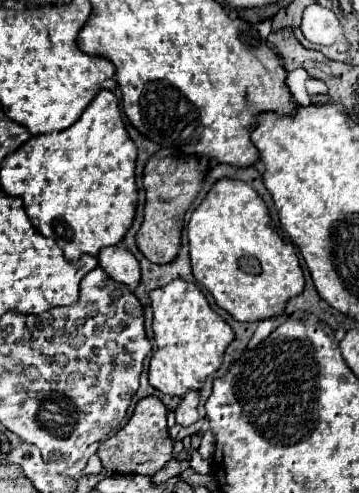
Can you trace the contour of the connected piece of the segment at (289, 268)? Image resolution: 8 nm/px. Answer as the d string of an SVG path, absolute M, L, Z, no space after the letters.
M221 179L213 185L205 201L195 209L189 221L189 251L195 279L213 295L215 303L225 309L235 321L263 321L285 313L291 297L303 293L305 277L293 243L285 243L271 227L271 217L265 201L243 181Z

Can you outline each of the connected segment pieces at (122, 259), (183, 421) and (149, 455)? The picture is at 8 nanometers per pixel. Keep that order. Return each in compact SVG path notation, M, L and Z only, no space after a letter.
M115 245L115 247L103 247L99 253L99 265L119 283L125 283L129 291L135 291L141 281L141 267L133 253L127 249Z
M187 391L185 397L181 399L179 407L175 409L175 417L177 417L177 423L179 423L181 427L189 427L189 425L193 425L193 423L199 421L197 403L199 403L197 391Z
M151 395L135 405L131 419L121 431L117 431L113 437L109 437L99 445L97 455L101 457L103 467L111 473L155 475L171 459L171 451L173 451L173 441L167 431L167 407L161 403L159 397Z

